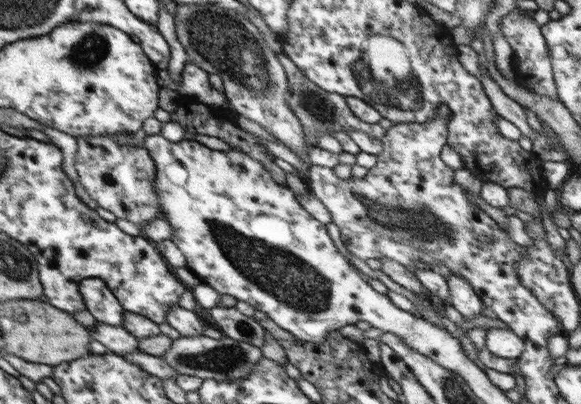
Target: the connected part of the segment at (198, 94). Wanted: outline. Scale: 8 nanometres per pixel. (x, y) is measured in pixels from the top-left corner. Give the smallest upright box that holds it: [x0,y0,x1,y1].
[177,62,228,110]

